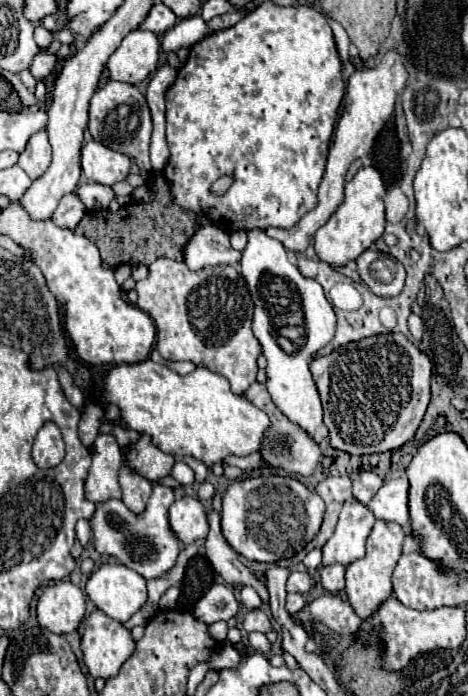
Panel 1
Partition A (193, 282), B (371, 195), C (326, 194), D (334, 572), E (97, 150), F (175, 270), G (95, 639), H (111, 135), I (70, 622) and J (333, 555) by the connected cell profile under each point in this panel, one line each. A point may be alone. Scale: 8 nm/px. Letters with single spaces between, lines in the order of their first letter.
A F
B
C
D
E
G
H
I
J

